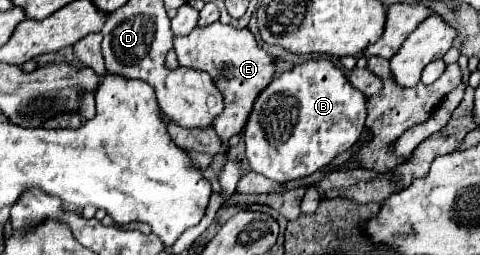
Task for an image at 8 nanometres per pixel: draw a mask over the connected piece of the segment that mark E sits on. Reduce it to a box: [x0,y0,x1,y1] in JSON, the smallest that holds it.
[173,22,277,148]

